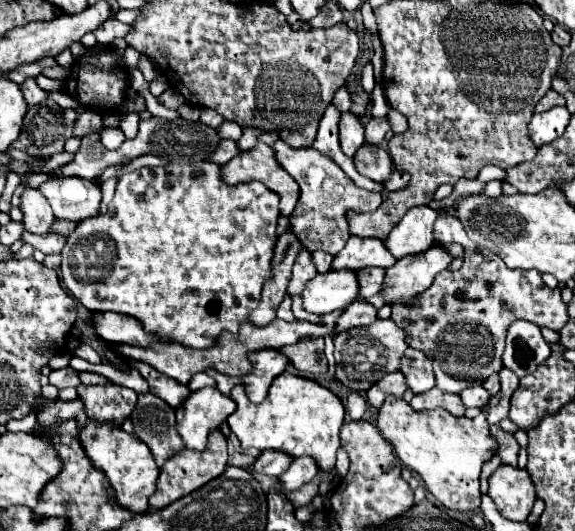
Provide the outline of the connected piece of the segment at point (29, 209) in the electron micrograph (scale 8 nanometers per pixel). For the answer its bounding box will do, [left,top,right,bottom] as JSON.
[20,189,56,235]

